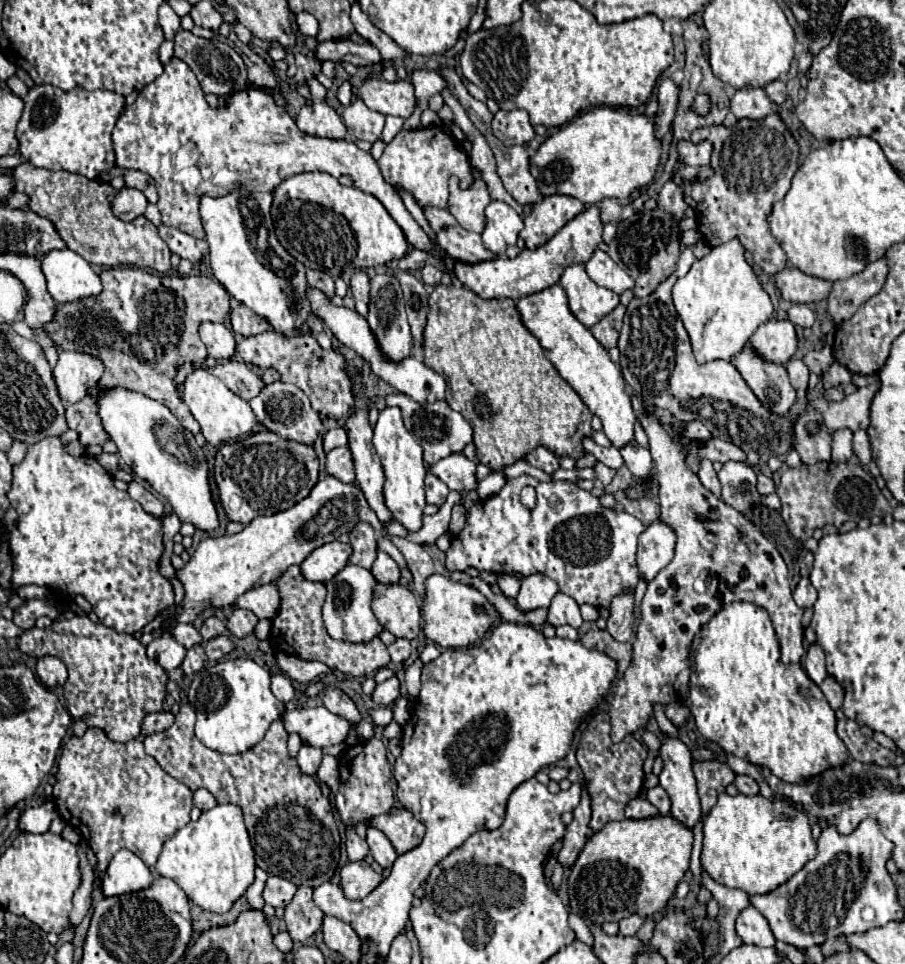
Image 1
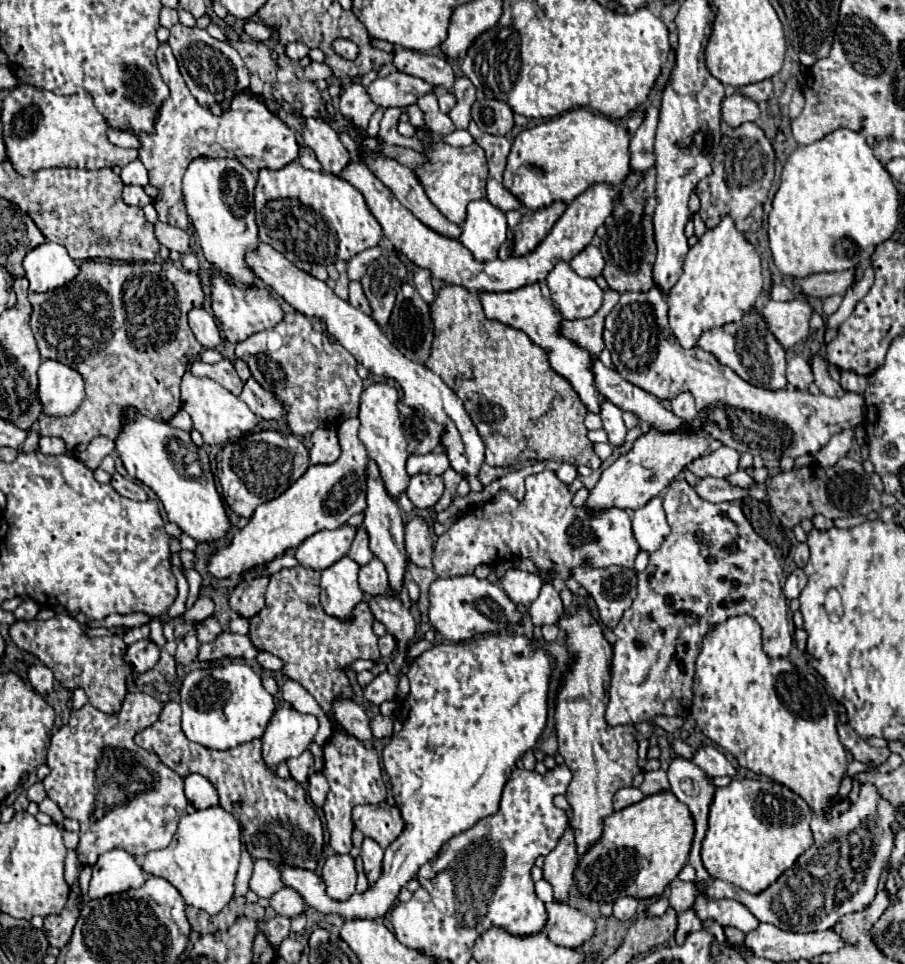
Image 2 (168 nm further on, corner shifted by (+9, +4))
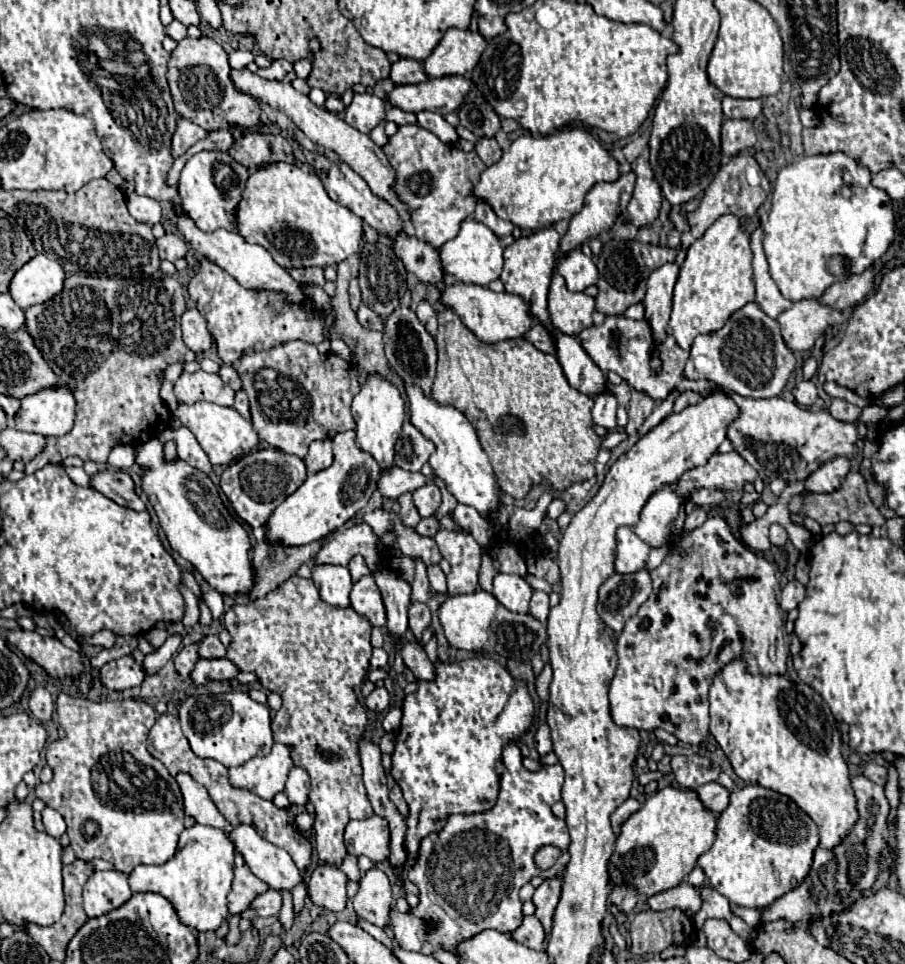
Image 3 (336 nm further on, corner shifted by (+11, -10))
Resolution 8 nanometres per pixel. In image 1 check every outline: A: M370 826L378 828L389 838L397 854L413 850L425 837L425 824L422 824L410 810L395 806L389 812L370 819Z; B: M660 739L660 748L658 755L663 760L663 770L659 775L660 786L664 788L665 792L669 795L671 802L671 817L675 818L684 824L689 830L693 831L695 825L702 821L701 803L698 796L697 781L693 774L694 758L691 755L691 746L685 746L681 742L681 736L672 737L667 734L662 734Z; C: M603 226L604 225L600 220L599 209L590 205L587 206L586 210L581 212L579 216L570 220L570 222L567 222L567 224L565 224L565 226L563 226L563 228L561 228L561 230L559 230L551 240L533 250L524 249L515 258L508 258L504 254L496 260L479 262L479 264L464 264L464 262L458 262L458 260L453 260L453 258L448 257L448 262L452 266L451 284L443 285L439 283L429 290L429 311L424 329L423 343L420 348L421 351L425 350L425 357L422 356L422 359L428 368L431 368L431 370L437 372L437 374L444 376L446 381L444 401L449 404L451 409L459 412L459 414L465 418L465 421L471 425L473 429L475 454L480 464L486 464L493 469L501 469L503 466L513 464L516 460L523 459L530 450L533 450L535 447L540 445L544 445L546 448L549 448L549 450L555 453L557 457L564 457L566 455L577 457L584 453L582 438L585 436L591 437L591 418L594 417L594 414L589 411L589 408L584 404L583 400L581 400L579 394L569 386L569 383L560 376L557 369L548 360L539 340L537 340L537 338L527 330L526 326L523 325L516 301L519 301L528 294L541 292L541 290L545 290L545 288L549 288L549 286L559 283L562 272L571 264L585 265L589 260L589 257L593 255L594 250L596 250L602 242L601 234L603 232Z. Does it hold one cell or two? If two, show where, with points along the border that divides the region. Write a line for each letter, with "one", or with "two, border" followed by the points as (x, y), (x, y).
A: one
B: one
C: two, border (453, 273), (461, 283), (480, 297), (510, 297), (515, 301)

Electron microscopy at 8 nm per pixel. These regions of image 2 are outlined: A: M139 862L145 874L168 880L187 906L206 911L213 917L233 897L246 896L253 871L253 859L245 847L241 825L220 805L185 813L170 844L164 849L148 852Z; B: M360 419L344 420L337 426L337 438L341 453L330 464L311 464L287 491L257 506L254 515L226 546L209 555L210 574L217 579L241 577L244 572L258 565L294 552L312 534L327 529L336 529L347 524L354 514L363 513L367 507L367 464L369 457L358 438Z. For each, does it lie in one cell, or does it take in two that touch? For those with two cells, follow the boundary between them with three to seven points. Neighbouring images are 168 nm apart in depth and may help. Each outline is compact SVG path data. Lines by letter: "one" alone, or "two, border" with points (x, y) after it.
A: two, border (241, 836), (240, 859), (234, 879), (233, 896)
B: one

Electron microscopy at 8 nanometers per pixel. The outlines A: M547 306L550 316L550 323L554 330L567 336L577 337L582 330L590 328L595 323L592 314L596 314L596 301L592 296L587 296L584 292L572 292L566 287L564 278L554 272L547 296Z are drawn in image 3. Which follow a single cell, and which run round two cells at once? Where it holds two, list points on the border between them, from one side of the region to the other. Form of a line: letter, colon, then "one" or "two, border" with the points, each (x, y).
A: one

